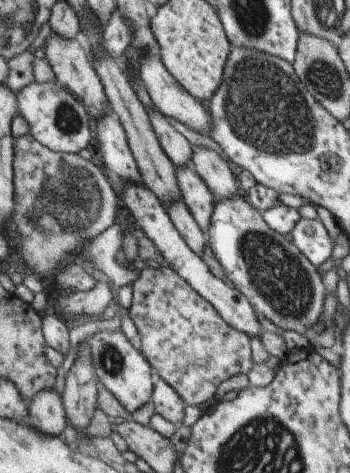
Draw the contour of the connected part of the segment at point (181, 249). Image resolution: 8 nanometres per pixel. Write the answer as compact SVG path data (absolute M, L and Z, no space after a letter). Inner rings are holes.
M131 181L123 183L122 193L123 204L131 218L135 221L135 227L140 229L144 236L155 246L168 266L186 284L189 284L197 294L213 306L213 309L221 316L221 319L234 330L247 334L250 338L253 335L259 336L262 330L257 322L255 312L248 301L234 289L228 282L223 282L213 277L207 266L185 245L177 230L173 227L169 216L159 200L143 185L136 185Z

